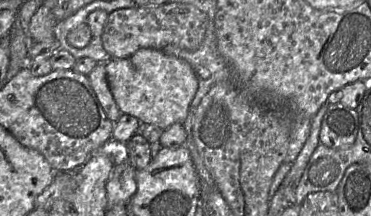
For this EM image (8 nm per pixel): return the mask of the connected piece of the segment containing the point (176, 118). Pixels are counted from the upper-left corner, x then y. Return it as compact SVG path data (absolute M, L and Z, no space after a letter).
M142 48L130 57L110 59L104 64L111 93L122 113L156 125L163 132L175 123L184 123L199 84L187 61L160 50Z

